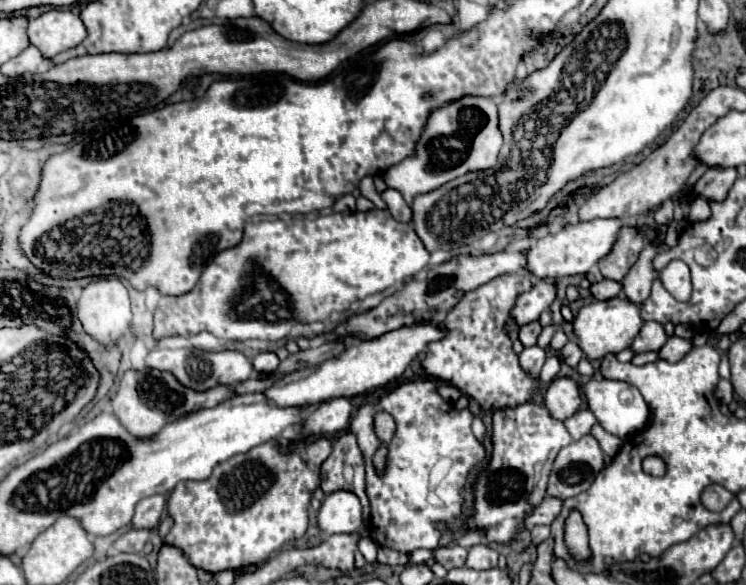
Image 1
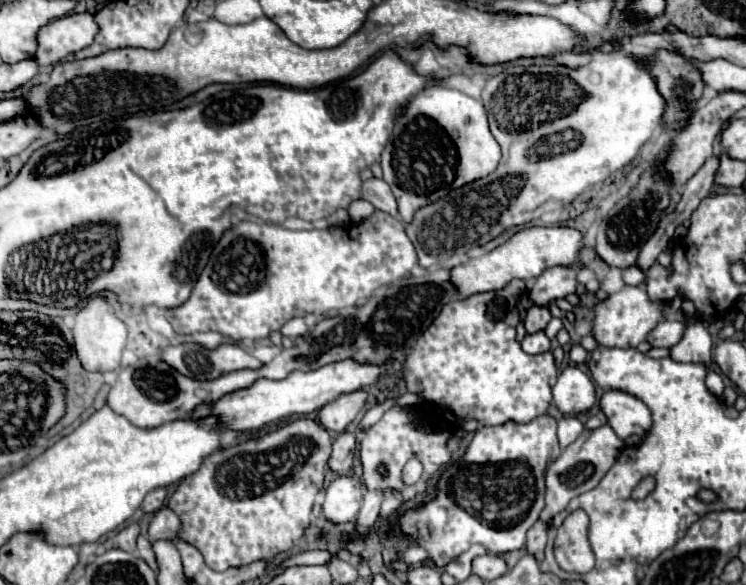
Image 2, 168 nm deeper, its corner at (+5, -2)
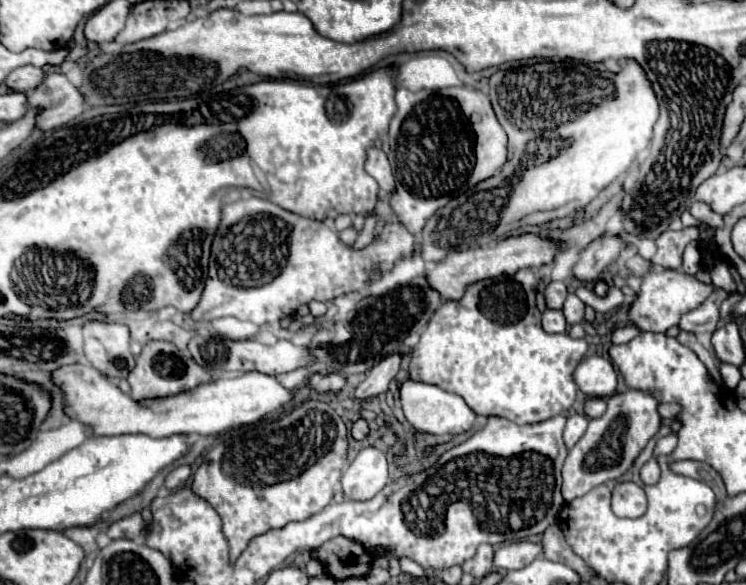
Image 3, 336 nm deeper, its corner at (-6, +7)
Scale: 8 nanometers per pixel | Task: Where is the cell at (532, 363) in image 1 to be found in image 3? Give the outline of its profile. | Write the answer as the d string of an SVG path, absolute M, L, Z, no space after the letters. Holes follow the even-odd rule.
M545 310L543 312L543 330L545 332L565 332L567 330L567 322L563 316L563 310Z

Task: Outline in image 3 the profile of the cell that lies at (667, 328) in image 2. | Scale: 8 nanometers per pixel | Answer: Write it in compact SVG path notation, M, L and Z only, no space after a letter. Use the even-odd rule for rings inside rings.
M719 290L719 292L715 292L715 296L711 296L711 300L707 300L707 304L703 304L703 308L697 308L695 312L687 312L687 316L683 316L679 322L681 330L693 332L693 334L715 332L717 324L721 320L719 306L725 300L725 296L727 296L727 292Z

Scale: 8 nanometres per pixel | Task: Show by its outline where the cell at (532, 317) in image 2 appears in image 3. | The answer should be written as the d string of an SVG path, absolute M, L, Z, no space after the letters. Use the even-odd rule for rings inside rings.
M551 282L545 288L545 300L547 300L547 308L563 308L563 302L567 298L567 286L563 282Z

